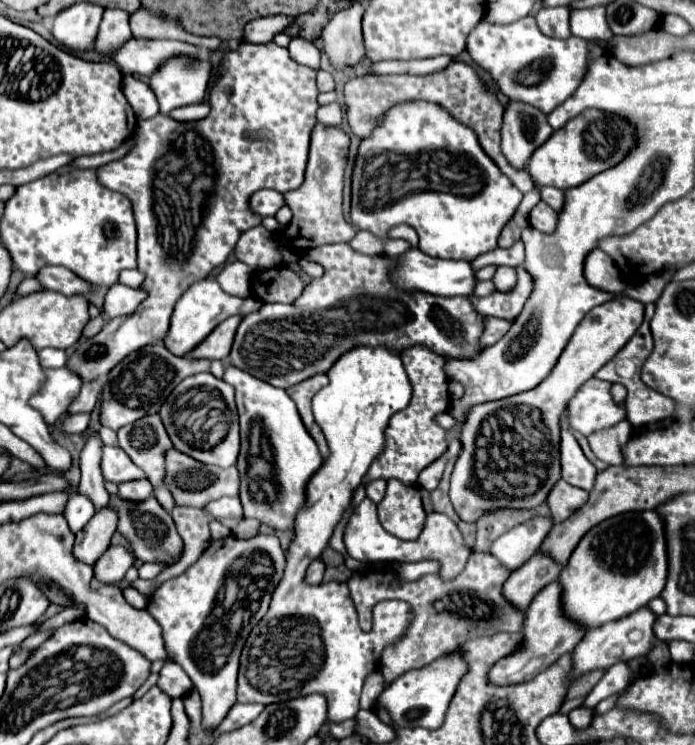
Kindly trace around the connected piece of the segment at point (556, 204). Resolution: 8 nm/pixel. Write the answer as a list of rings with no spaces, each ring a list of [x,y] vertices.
[[[547,187],[547,189],[541,189],[541,199],[551,205],[555,211],[561,211],[563,209],[563,203],[565,203],[565,193],[561,189],[555,189],[555,187]]]

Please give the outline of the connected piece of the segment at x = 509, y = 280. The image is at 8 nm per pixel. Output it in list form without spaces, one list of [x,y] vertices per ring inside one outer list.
[[[497,267],[493,283],[499,283],[499,291],[511,291],[515,287],[517,273],[513,267]]]

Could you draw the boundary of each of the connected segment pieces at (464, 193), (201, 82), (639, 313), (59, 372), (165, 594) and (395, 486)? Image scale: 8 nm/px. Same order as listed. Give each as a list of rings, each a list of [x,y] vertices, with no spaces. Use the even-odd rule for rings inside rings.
[[[403,101],[393,105],[389,111],[383,113],[383,119],[379,121],[379,125],[375,125],[373,133],[369,137],[365,137],[359,145],[359,153],[355,159],[355,167],[353,167],[353,179],[351,179],[351,221],[357,229],[361,231],[369,231],[375,237],[379,237],[381,241],[389,239],[389,231],[397,225],[409,225],[417,231],[419,235],[419,249],[423,253],[427,253],[429,257],[441,257],[441,259],[463,259],[463,261],[471,261],[481,253],[487,253],[491,249],[497,247],[497,237],[503,229],[503,225],[513,217],[517,205],[521,203],[523,193],[507,179],[507,175],[501,173],[501,169],[495,165],[495,161],[483,151],[483,147],[479,145],[479,139],[475,135],[475,131],[463,123],[459,123],[445,107],[437,105],[437,103],[429,103],[429,101]]]
[[[175,57],[169,63],[163,65],[163,69],[159,69],[159,73],[151,75],[149,87],[153,89],[153,93],[157,95],[159,101],[159,111],[163,115],[167,115],[169,111],[173,111],[175,107],[183,107],[183,105],[191,105],[191,103],[201,103],[205,97],[205,89],[211,77],[211,65],[207,59],[189,59],[189,57]]]
[[[611,299],[595,309],[579,323],[579,329],[575,329],[575,337],[567,343],[567,349],[563,351],[563,357],[559,357],[555,369],[549,373],[545,381],[541,381],[535,389],[511,395],[507,399],[481,403],[471,407],[471,413],[467,413],[467,421],[461,431],[461,453],[457,457],[453,475],[451,475],[451,491],[449,499],[455,511],[467,515],[471,511],[475,515],[475,507],[481,513],[497,511],[497,509],[533,509],[541,505],[553,485],[561,479],[561,417],[569,405],[569,401],[575,397],[579,387],[589,381],[619,349],[625,347],[625,343],[635,335],[639,325],[643,323],[643,303],[639,301],[625,301],[625,299]]]
[[[69,367],[45,369],[45,373],[47,381],[43,389],[35,397],[31,397],[31,405],[35,405],[35,409],[43,413],[47,425],[53,425],[53,419],[65,415],[67,405],[79,395],[83,379]]]
[[[257,533],[251,539],[227,537],[213,540],[207,551],[185,573],[165,581],[149,599],[147,611],[163,629],[171,661],[185,669],[201,695],[205,727],[219,725],[235,703],[241,649],[251,629],[265,617],[271,595],[283,577],[285,563],[287,555],[279,539],[269,533]],[[257,551],[269,555],[271,563],[263,565],[259,561],[261,557],[255,557]],[[249,555],[253,555],[253,567],[243,573],[239,591],[235,595],[225,595],[223,587],[227,577],[233,575],[235,567],[239,567],[239,563]]]
[[[399,481],[387,483],[387,495],[377,505],[381,525],[401,537],[415,539],[419,537],[425,521],[425,511],[421,507],[421,493],[417,487],[407,489],[407,485],[399,485]]]

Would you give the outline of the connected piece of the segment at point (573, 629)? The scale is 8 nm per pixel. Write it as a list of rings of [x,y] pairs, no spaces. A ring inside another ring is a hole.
[[[551,583],[541,593],[531,601],[531,605],[525,611],[525,621],[521,629],[523,641],[517,645],[517,649],[503,659],[499,659],[491,669],[489,669],[489,681],[493,685],[517,685],[531,681],[537,673],[545,671],[553,663],[563,657],[563,653],[571,653],[575,645],[581,641],[585,635],[583,629],[579,629],[575,623],[567,621],[567,617],[561,611],[561,589],[559,583]]]

